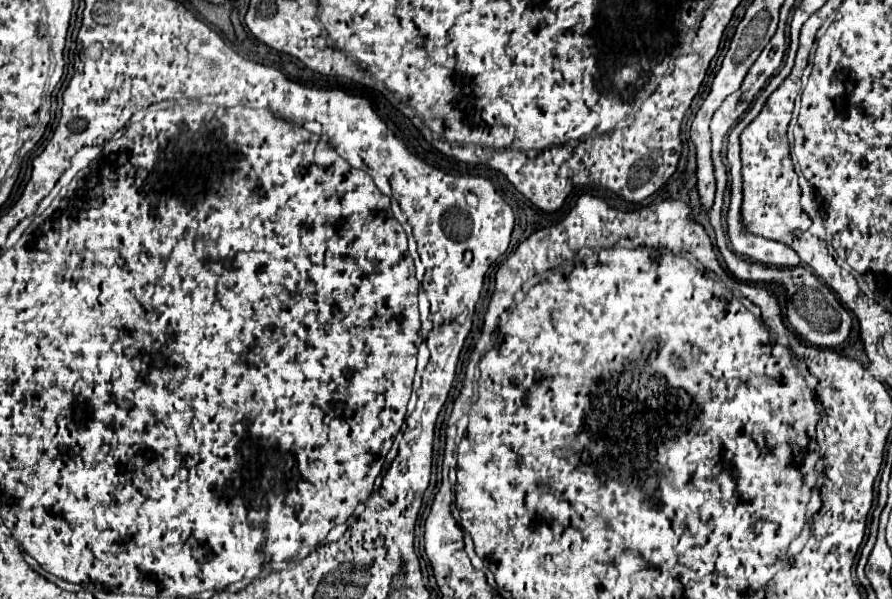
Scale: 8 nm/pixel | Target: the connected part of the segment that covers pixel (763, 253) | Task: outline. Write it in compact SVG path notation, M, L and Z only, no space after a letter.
M732 129L728 133L728 161L734 163L730 165L730 175L732 175L732 193L730 193L730 207L728 207L728 217L726 217L726 223L728 223L728 239L734 247L734 251L746 259L754 259L756 263L762 263L762 265L774 265L774 267L798 267L800 265L800 259L798 255L788 247L788 245L782 245L778 241L768 241L764 237L756 237L756 235L750 235L750 233L744 233L742 231L742 225L740 225L740 201L742 201L742 177L740 177L740 159L738 159L738 135L740 135L740 129Z

